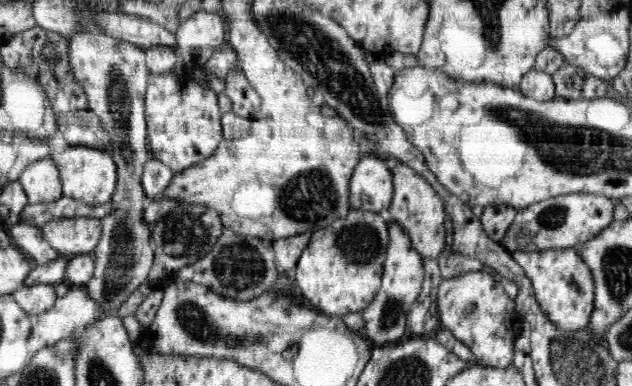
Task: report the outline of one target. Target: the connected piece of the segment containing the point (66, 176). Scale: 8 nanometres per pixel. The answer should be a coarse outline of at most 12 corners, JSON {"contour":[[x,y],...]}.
{"contour":[[68,146],[52,156],[62,194],[110,202],[117,184],[110,151]]}

